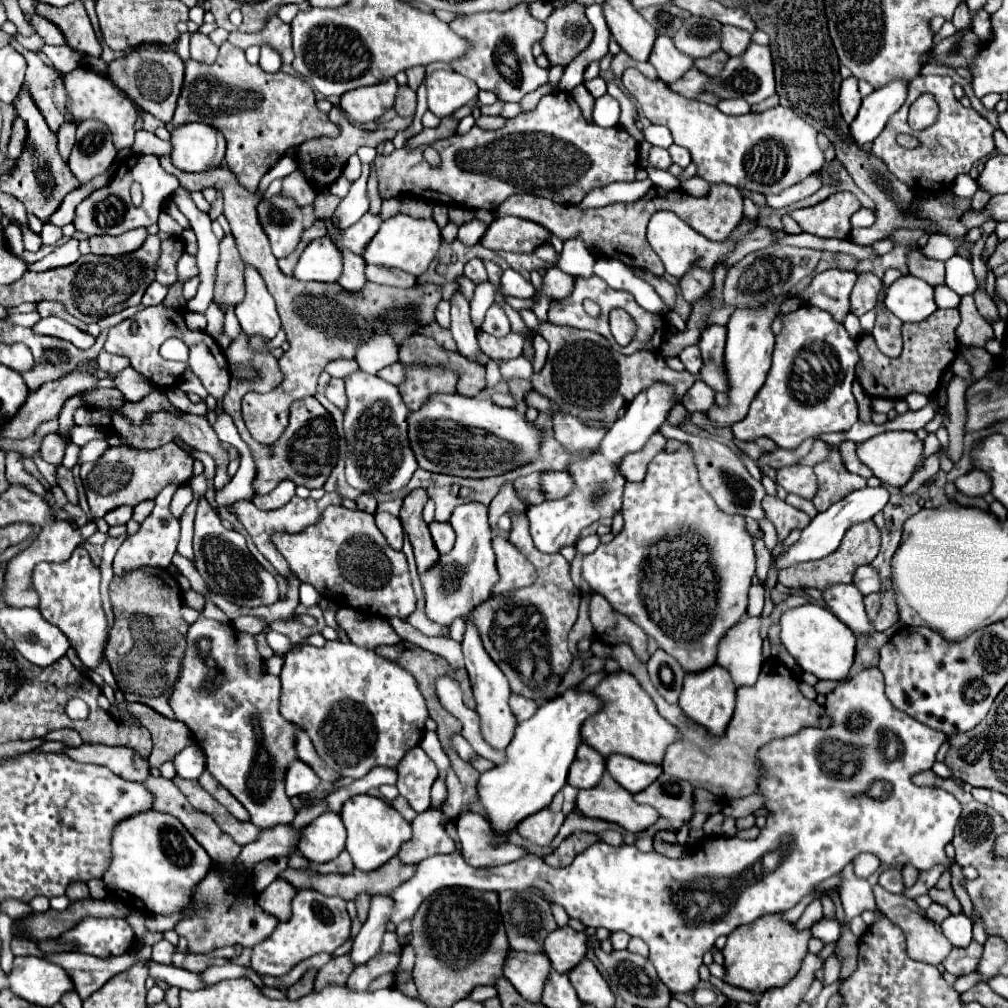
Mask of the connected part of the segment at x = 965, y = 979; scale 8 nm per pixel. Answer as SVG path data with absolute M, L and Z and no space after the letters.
M974 972L974 974L968 974L968 976L960 976L960 978L956 980L954 988L956 988L956 990L962 994L962 992L970 990L970 988L974 986L974 982L982 982L982 976L980 976L978 972Z

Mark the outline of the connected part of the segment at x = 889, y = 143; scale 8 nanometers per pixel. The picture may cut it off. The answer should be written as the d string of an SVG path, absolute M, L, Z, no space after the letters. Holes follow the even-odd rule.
M916 76L914 80L908 82L908 96L906 102L902 104L902 108L888 120L886 128L882 130L882 134L872 142L872 156L880 158L888 170L904 184L908 184L908 188L912 188L914 192L944 192L950 190L956 176L958 174L966 174L970 172L972 164L988 154L994 152L994 126L982 116L978 114L974 108L964 108L960 104L960 100L954 96L952 92L952 78L950 76ZM922 92L932 92L938 100L940 106L940 114L936 124L932 124L926 130L914 132L908 122L908 108L910 104L922 94ZM898 134L910 134L914 138L918 138L918 146L916 148L904 148L896 142Z

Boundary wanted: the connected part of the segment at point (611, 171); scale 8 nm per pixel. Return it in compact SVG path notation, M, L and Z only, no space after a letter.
M562 90L542 96L534 110L520 112L500 130L482 130L480 126L472 126L468 134L454 134L446 140L436 140L432 146L438 150L442 166L430 166L426 162L422 156L424 146L416 150L394 150L390 156L376 156L374 162L380 196L390 198L398 194L410 194L430 198L430 202L460 204L466 208L482 208L490 212L496 212L496 208L512 194L532 194L550 198L558 204L578 204L594 188L604 188L612 182L634 182L638 160L638 142L626 128L602 128L596 122L588 122L572 94Z

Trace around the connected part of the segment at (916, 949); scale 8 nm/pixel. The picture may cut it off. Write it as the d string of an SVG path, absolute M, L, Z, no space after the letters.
M874 886L874 896L876 896L876 904L878 908L882 910L882 914L886 918L890 918L896 926L902 928L902 932L906 934L906 944L908 944L908 956L912 960L918 960L918 962L926 962L926 964L942 964L942 960L948 956L952 944L948 944L948 940L944 938L942 930L926 918L924 910L910 898L906 898L904 894L892 894L892 892L886 892L882 886Z

